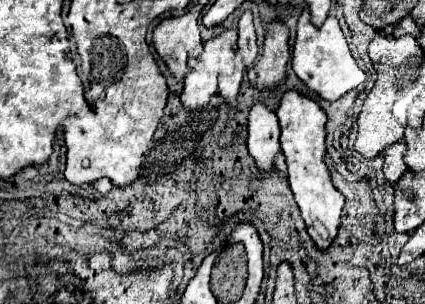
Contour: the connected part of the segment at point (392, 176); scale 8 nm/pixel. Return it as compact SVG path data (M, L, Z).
M397 142L393 146L387 148L387 152L383 152L385 156L385 164L383 164L383 172L385 178L389 182L397 182L405 172L407 172L407 164L405 164L405 142Z

